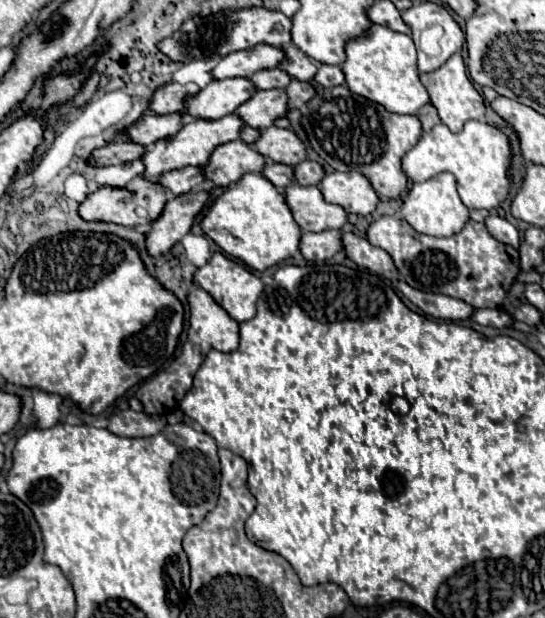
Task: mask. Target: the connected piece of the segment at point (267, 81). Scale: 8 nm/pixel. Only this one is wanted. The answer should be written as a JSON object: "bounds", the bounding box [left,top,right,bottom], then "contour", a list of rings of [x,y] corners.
{"bounds":[250,69,292,89],"contour":[[[264,69],[264,71],[256,71],[250,81],[254,83],[256,89],[284,89],[292,79],[290,75],[286,75],[284,71],[278,71],[278,69]]]}

